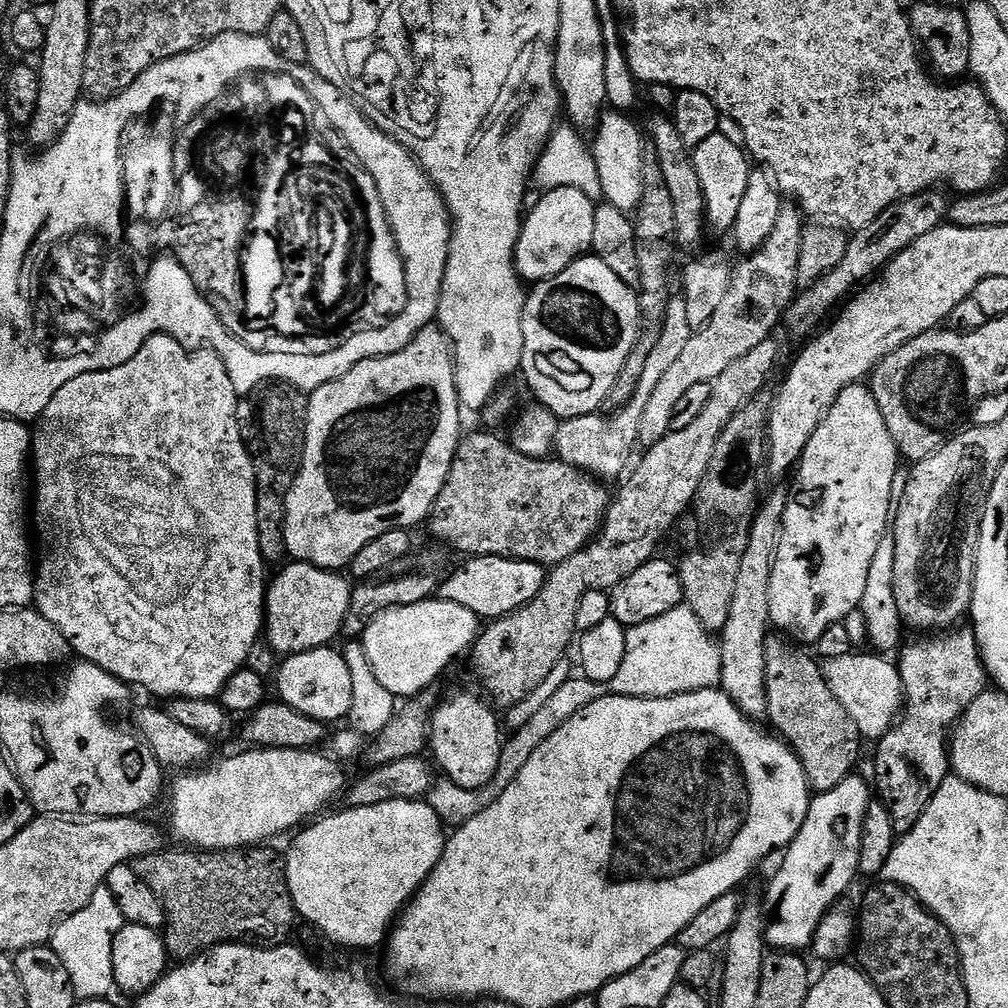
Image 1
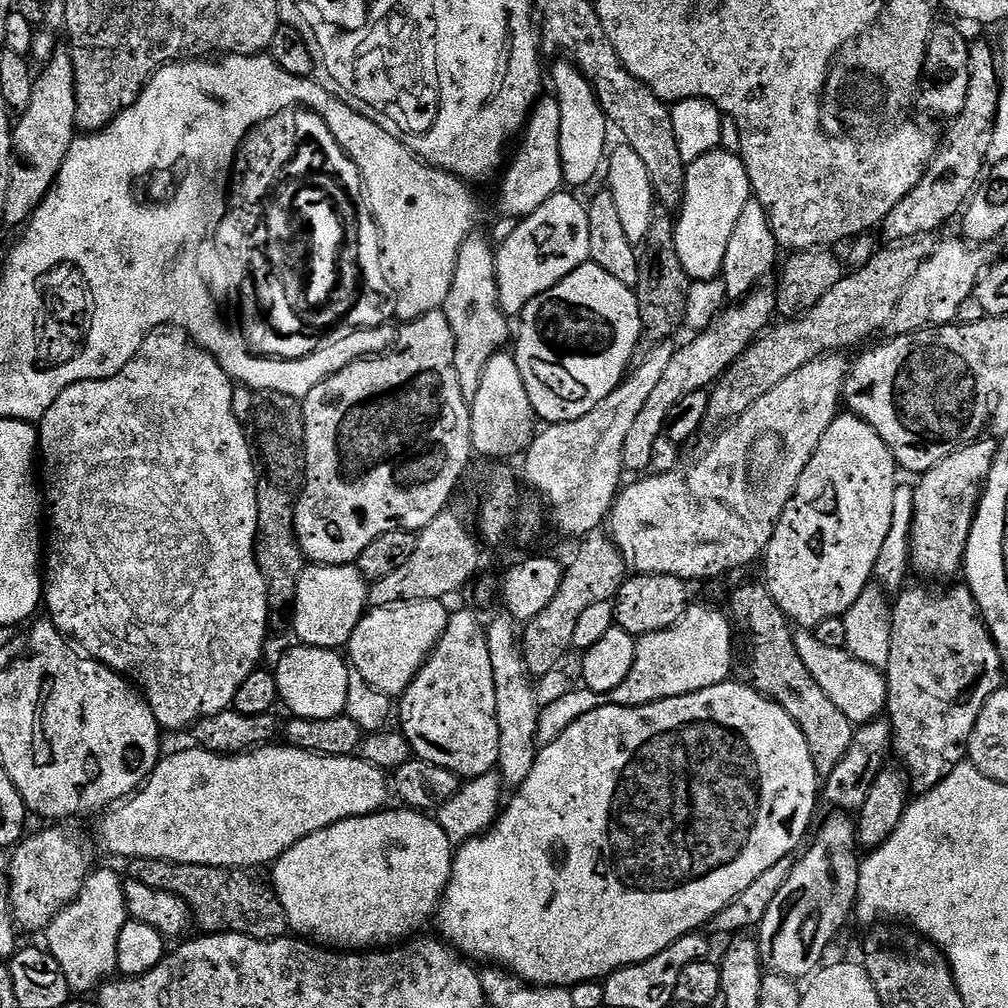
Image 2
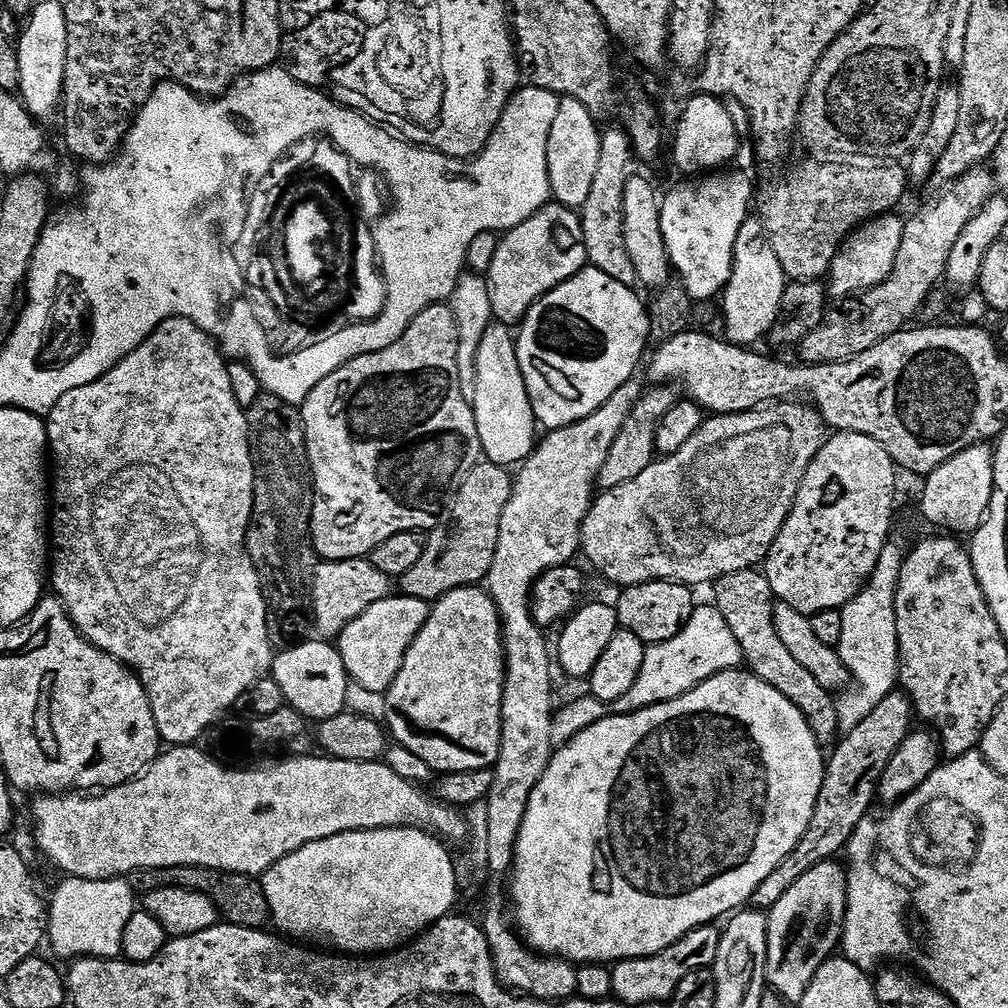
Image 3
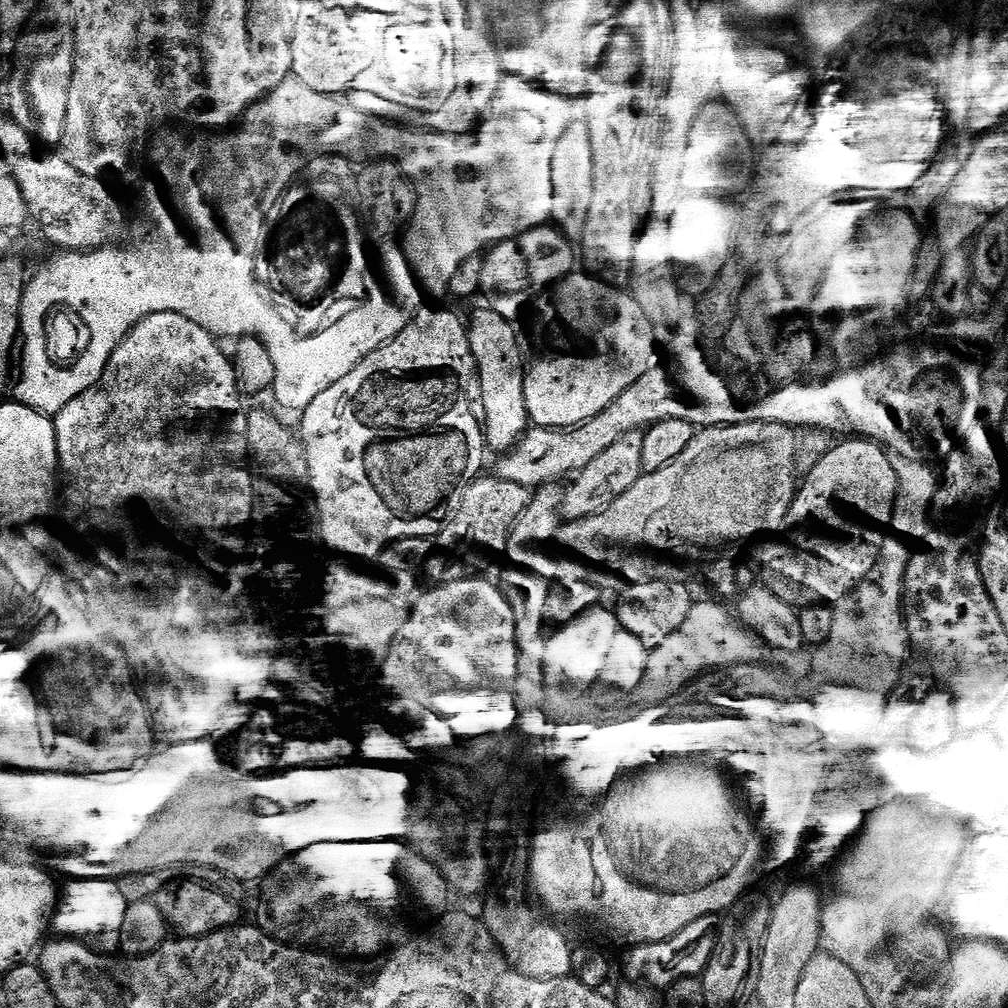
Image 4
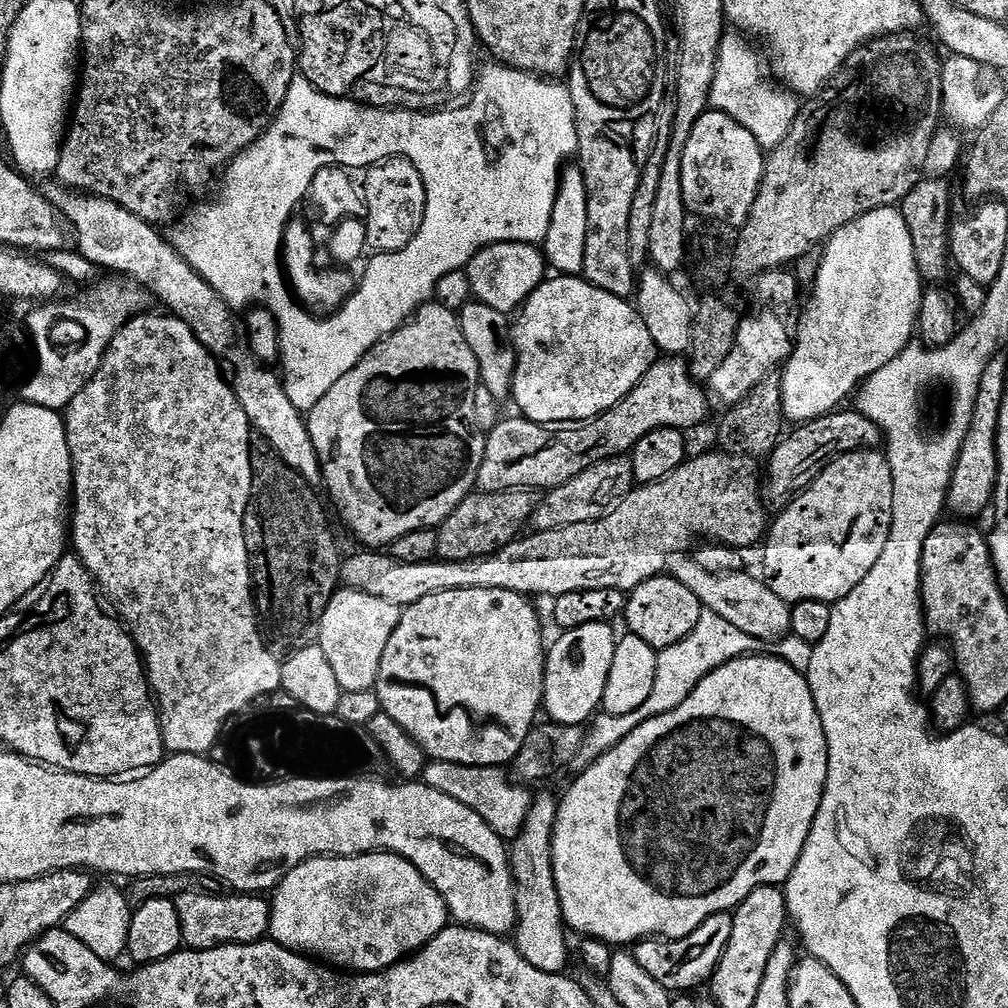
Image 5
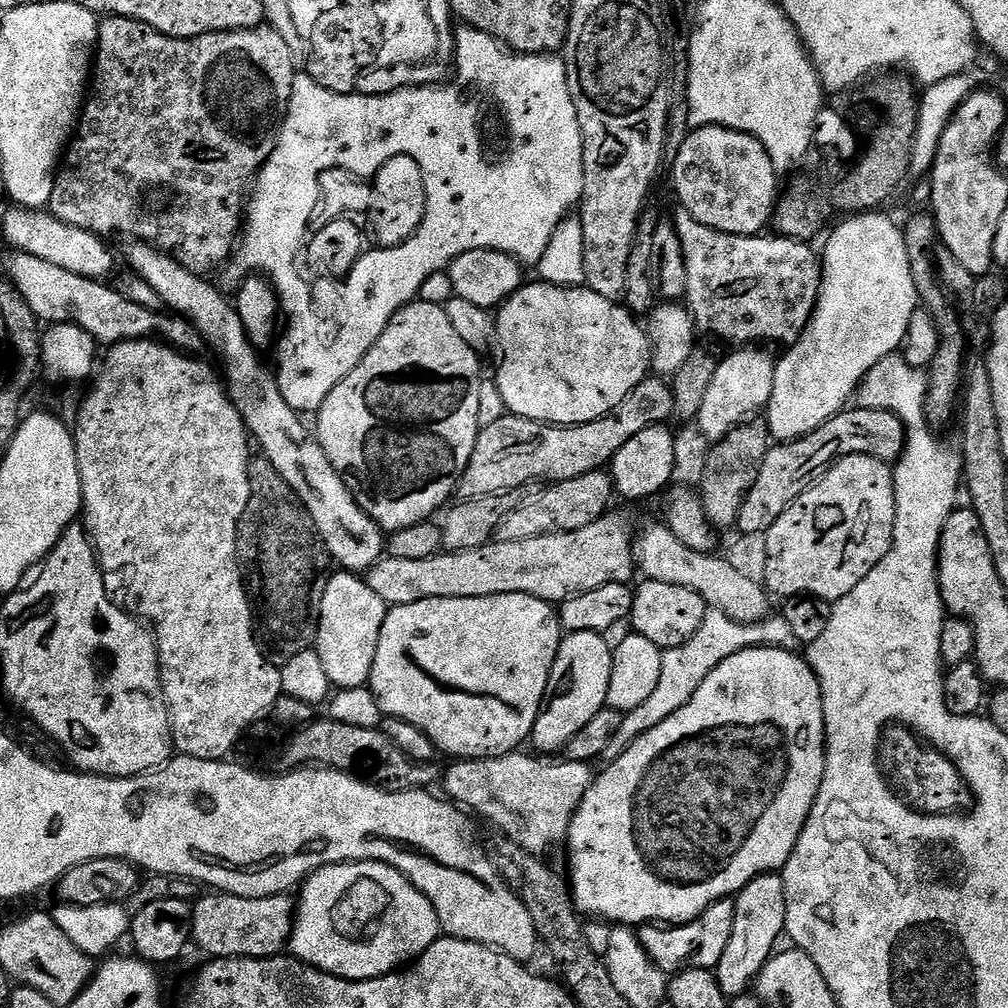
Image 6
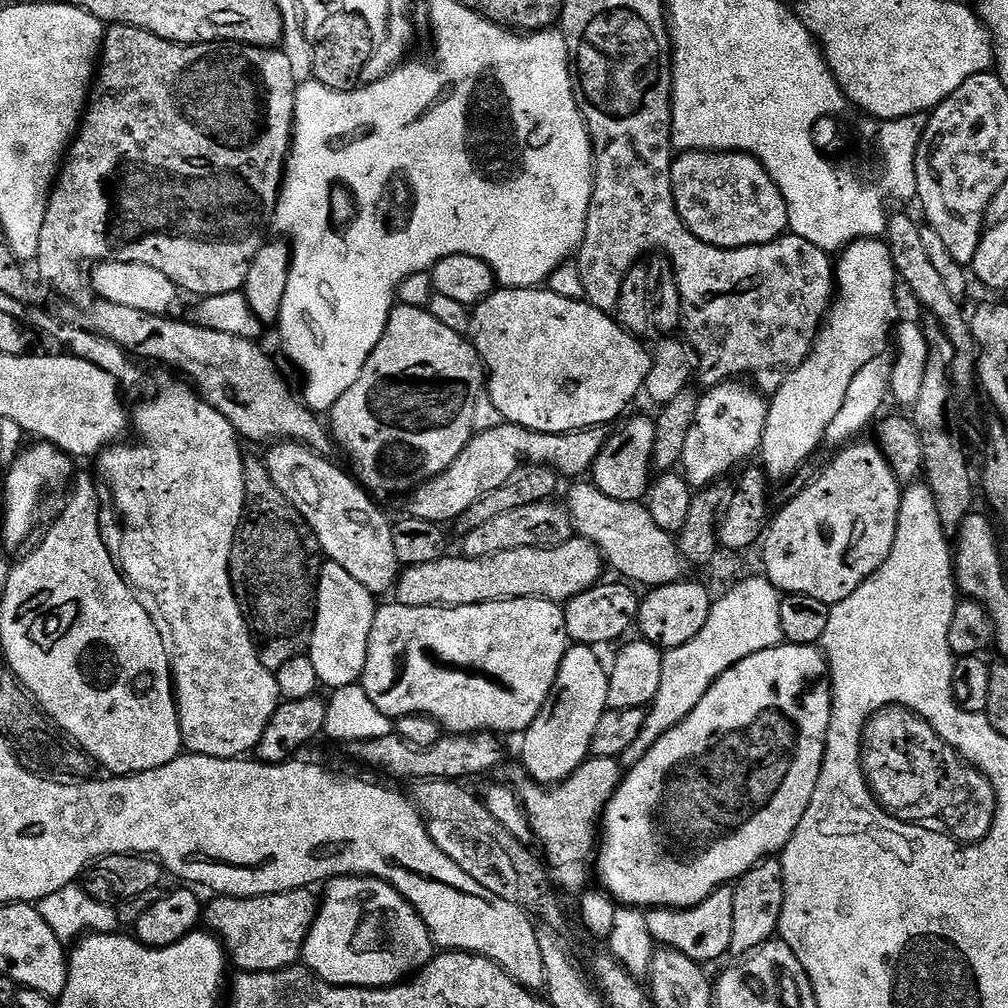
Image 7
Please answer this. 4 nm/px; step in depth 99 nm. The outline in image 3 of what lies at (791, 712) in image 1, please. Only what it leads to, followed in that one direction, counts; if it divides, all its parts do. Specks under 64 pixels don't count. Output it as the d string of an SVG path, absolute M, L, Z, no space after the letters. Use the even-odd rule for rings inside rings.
M756 568L738 570L717 580L714 591L714 607L722 614L722 618L726 618L726 626L730 626L734 638L738 638L738 646L744 655L743 663L747 671L774 686L778 694L786 694L786 698L790 698L790 702L794 702L794 706L802 710L810 730L816 736L816 741L822 746L831 745L841 731L840 715L836 709L837 701L833 693L824 688L822 682L818 682L818 678L810 674L810 670L806 670L806 666L801 666L791 656L782 638L778 638L778 630L774 630L774 610L778 601L767 576Z

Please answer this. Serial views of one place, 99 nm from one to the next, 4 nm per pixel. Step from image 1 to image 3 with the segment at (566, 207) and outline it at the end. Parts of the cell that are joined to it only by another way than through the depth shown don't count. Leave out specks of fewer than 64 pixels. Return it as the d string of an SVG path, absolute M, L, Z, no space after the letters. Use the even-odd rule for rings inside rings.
M555 202L545 204L529 220L522 222L516 228L511 228L509 232L503 233L502 239L499 241L493 264L486 273L493 317L502 324L519 325L525 314L535 306L538 300L562 282L576 276L587 264L586 242L582 234L579 215L573 209L564 208Z

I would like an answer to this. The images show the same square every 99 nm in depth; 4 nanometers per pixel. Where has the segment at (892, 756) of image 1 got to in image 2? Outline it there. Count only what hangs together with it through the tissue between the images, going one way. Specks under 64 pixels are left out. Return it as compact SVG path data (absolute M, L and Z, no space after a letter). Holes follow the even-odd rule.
M960 582L957 588L948 588L945 592L905 587L895 597L891 609L890 658L886 665L886 716L892 726L895 759L900 759L899 767L906 773L911 791L923 794L941 784L959 764L965 763L968 743L974 734L978 714L982 714L982 706L986 706L996 691L1005 687L1006 665L967 583Z

